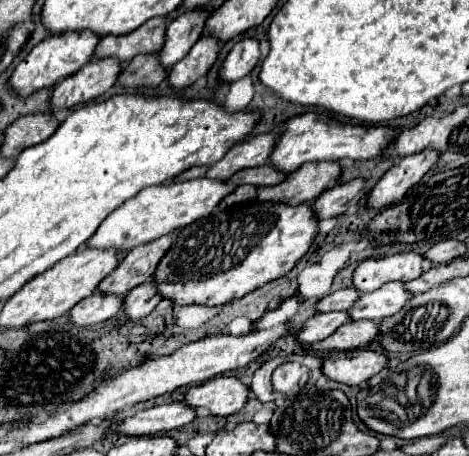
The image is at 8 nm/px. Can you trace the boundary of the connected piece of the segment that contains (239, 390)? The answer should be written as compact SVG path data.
M220 375L212 377L186 393L186 403L196 409L208 409L212 415L232 415L238 413L250 395L250 387L244 385L238 377Z

